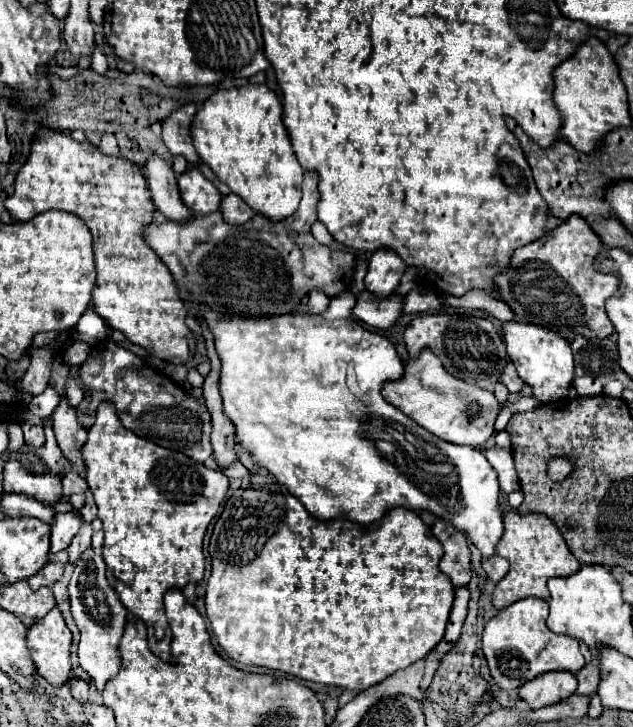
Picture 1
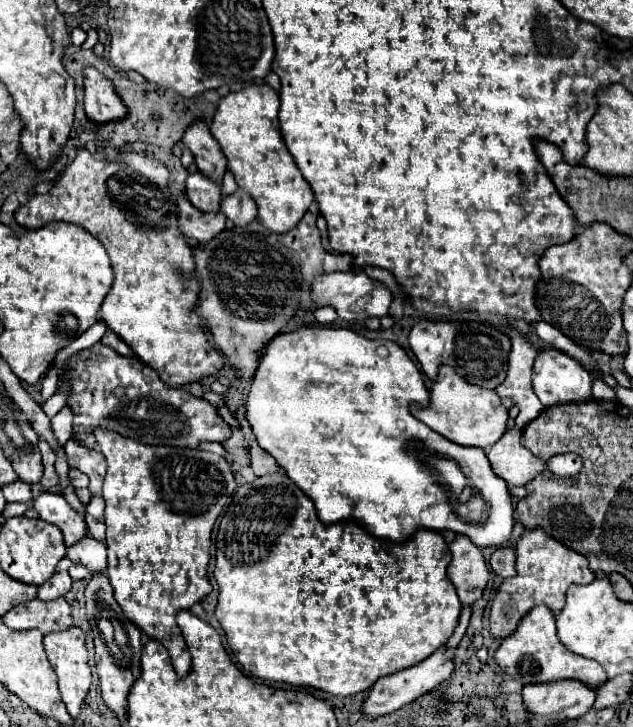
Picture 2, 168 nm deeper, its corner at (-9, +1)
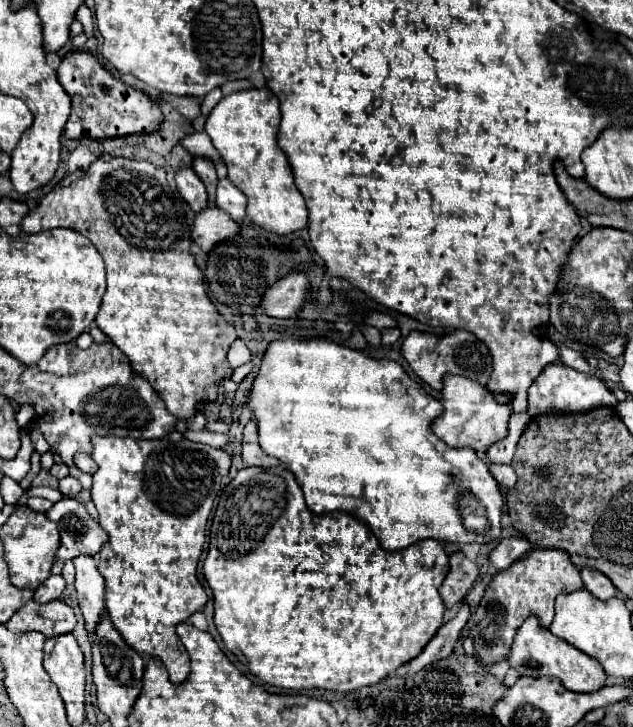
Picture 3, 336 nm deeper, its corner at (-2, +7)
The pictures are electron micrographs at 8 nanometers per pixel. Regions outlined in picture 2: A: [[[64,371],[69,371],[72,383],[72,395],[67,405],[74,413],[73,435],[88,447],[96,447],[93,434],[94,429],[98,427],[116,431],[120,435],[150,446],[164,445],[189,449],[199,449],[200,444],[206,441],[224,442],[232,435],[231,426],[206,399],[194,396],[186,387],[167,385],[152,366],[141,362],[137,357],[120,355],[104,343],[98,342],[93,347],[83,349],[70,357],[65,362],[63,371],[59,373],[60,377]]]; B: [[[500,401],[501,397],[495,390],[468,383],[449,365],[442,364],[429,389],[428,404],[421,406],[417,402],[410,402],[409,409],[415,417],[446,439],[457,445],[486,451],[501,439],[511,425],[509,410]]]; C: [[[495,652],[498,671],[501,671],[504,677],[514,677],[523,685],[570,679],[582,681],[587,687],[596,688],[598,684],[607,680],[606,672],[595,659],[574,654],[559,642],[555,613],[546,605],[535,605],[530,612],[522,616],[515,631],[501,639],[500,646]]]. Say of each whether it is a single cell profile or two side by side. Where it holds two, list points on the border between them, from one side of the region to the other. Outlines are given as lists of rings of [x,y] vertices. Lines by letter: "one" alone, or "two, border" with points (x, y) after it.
A: one
B: one
C: one

